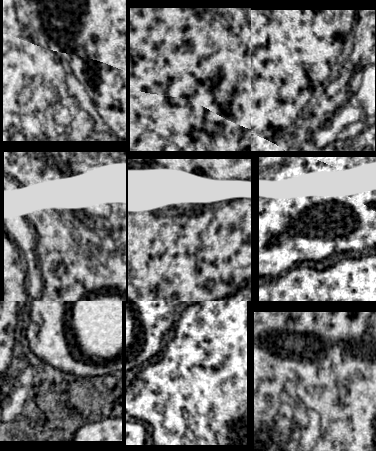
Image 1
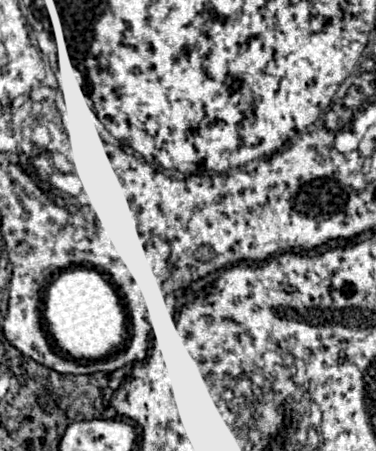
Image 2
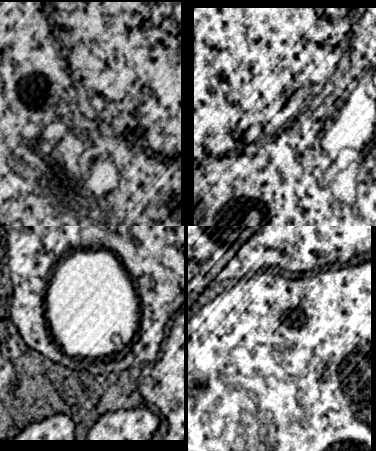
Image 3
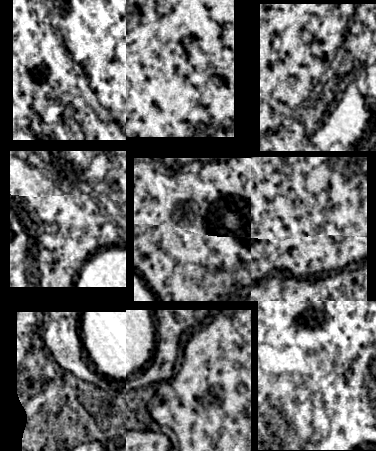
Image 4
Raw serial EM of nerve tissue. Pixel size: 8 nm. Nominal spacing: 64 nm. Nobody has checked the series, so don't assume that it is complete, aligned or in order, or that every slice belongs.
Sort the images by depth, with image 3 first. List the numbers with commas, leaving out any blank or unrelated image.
3, 4, 2, 1

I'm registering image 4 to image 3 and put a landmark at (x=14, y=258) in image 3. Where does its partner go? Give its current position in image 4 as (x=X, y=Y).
(x=40, y=258)

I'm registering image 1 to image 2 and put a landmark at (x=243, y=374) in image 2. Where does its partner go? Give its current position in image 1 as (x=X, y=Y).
(x=233, y=396)

